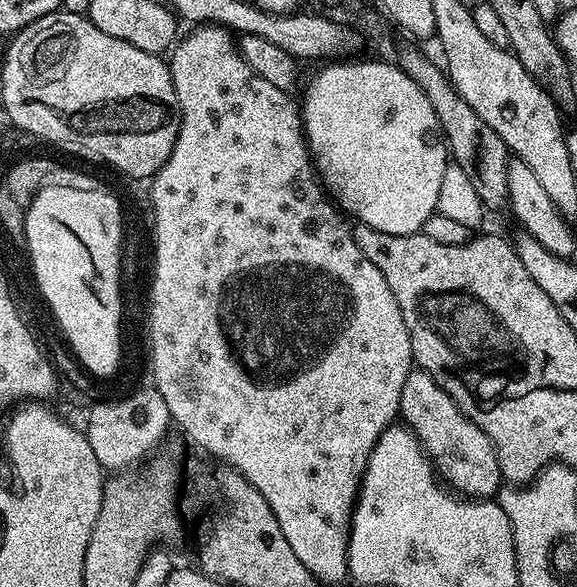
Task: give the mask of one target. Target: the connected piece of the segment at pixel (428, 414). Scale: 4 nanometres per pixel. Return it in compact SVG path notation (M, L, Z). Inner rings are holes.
M414 369L408 374L406 385L402 385L399 418L403 426L418 437L418 441L424 446L424 452L432 460L437 475L452 488L453 492L465 497L492 497L497 494L502 483L502 476L496 450L490 437L486 437L486 433L482 433L482 429L478 429L478 425L474 425L474 421L470 421L466 413L458 409L458 405L454 405L450 393L446 393L446 389L442 389L442 385L438 385L438 381L430 377L430 373Z

